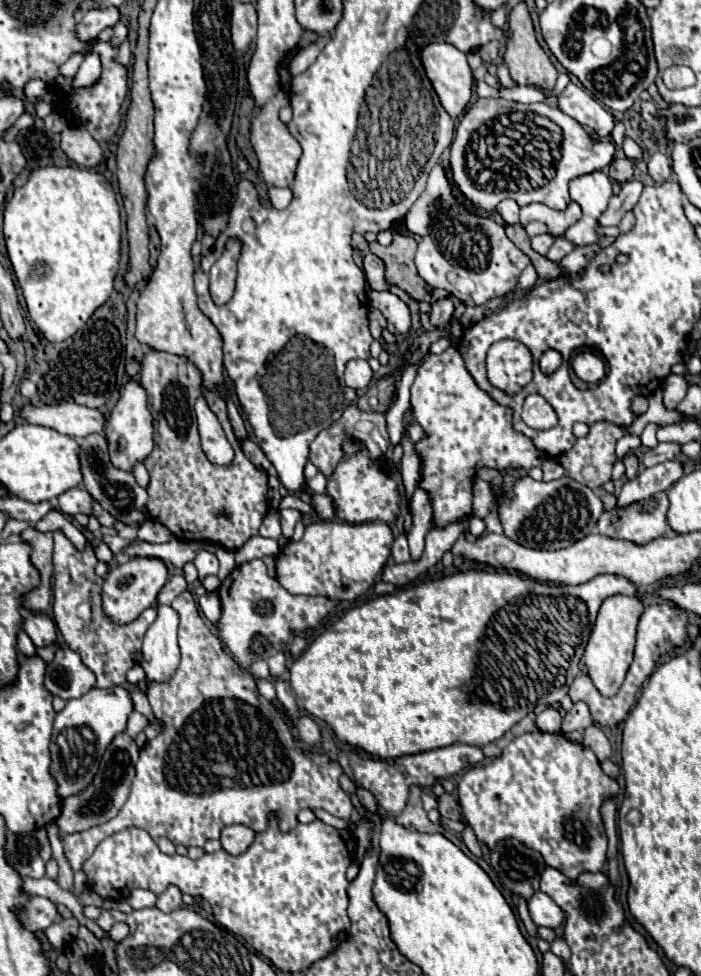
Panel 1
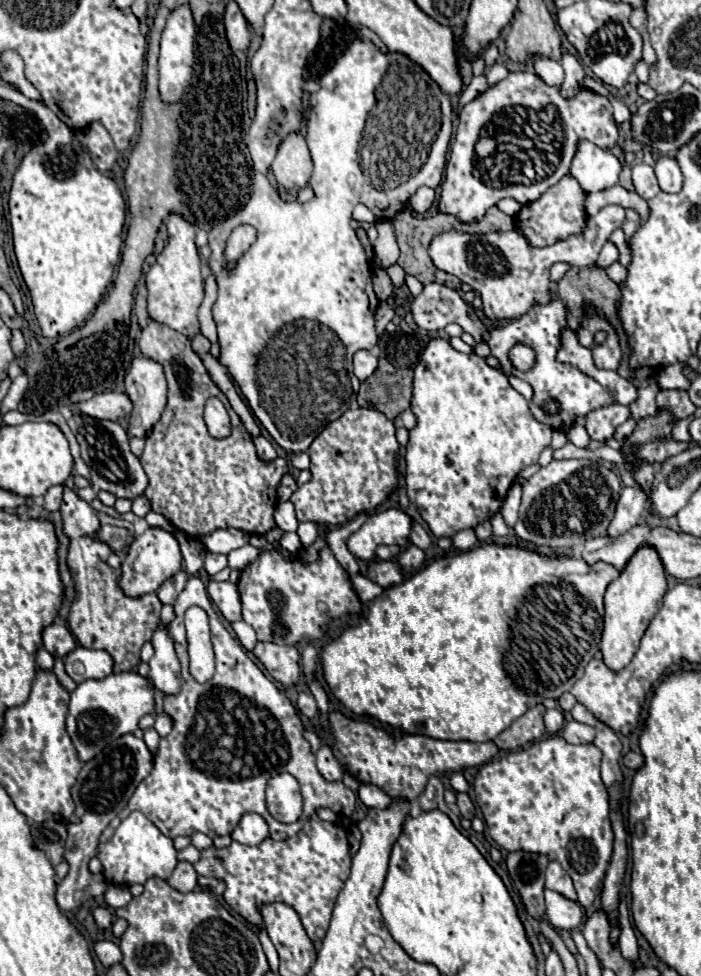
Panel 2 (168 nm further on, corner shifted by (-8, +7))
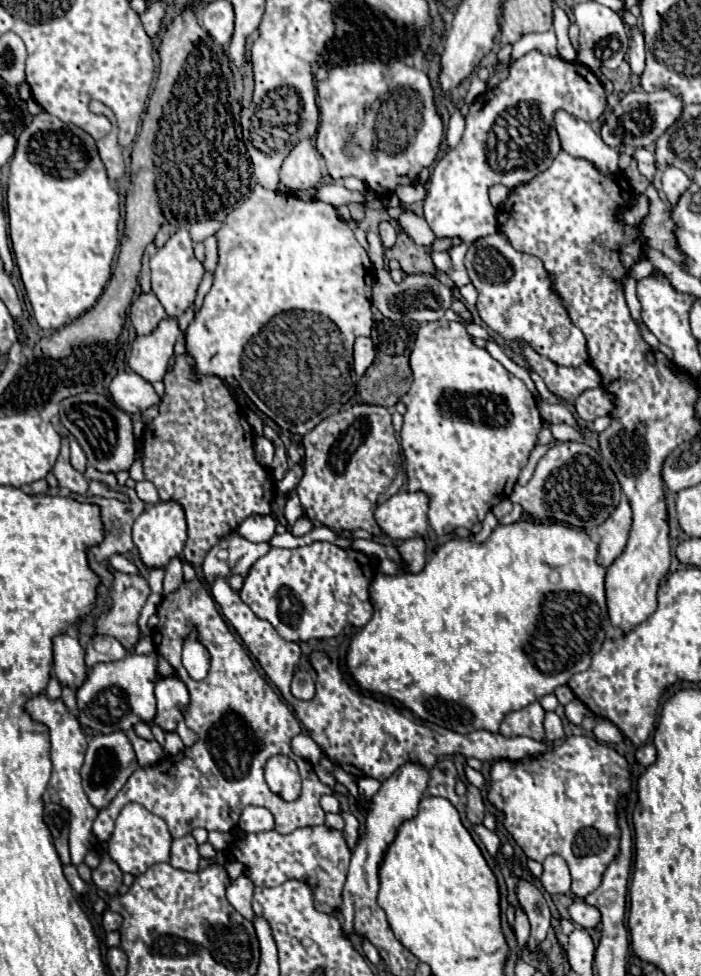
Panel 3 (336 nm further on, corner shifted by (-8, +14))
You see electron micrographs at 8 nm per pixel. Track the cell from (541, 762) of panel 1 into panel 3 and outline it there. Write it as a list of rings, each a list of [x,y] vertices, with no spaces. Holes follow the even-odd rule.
[[[590,735],[568,737],[536,759],[510,763],[500,759],[490,769],[490,803],[504,813],[504,827],[532,859],[552,853],[566,859],[572,873],[572,895],[592,893],[620,851],[618,801],[632,791],[628,761]]]

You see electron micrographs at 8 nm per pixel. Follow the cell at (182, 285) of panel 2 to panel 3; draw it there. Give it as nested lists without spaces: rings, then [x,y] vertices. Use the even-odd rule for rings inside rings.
[[[178,229],[178,233],[174,233],[166,241],[166,245],[162,249],[158,249],[158,253],[150,259],[150,269],[152,269],[152,291],[154,291],[154,295],[160,299],[162,307],[166,309],[166,313],[170,317],[180,317],[192,305],[192,301],[196,297],[198,283],[204,275],[202,263],[194,257],[192,239],[190,239],[188,231]]]

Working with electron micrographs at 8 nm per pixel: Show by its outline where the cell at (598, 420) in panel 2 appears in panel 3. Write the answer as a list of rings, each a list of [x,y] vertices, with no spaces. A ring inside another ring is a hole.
[[[602,387],[586,389],[584,393],[580,393],[580,397],[574,399],[574,409],[580,419],[592,423],[596,417],[608,415],[608,411],[612,409],[612,397]]]

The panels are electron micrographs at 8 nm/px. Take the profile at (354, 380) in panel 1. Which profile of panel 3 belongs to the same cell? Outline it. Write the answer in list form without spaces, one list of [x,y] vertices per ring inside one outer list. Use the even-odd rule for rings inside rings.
[[[358,337],[353,348],[353,370],[356,371],[358,377],[364,375],[364,371],[372,365],[374,361],[374,343],[370,337]]]

